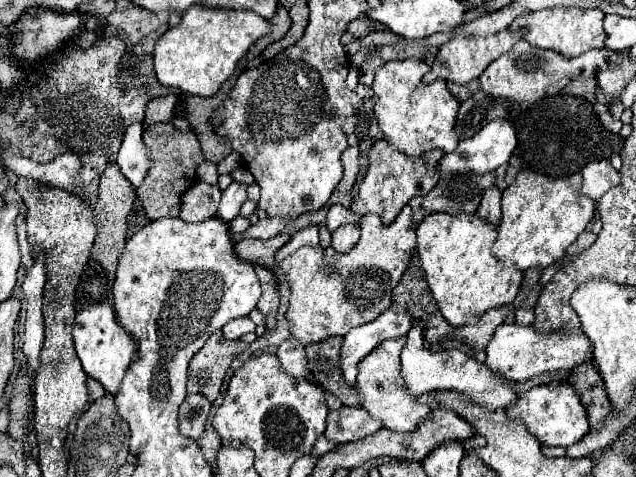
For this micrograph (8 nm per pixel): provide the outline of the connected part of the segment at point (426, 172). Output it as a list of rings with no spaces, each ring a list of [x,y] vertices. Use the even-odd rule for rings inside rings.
[[[377,140],[369,150],[367,150],[367,172],[365,178],[359,184],[359,194],[355,196],[351,210],[359,216],[365,216],[369,212],[381,216],[385,224],[391,224],[401,208],[413,198],[413,196],[423,196],[427,194],[439,180],[437,164],[441,160],[443,152],[441,150],[429,150],[423,156],[407,156],[393,148],[387,140]]]

